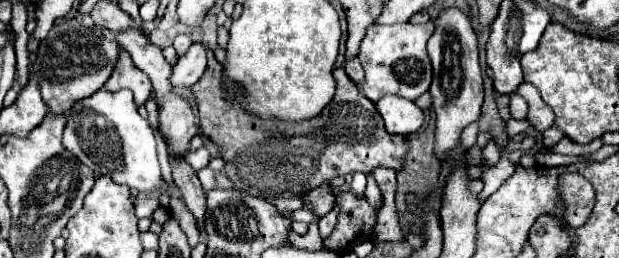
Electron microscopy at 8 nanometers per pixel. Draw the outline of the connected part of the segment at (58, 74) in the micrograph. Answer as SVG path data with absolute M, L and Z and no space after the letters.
M76 20L54 24L46 40L40 42L36 62L32 64L32 74L36 74L38 78L42 98L48 104L50 112L62 114L70 110L80 98L88 98L92 96L92 92L100 90L112 76L112 70L118 62L118 52L120 44L116 40L116 34L106 28L84 28Z

